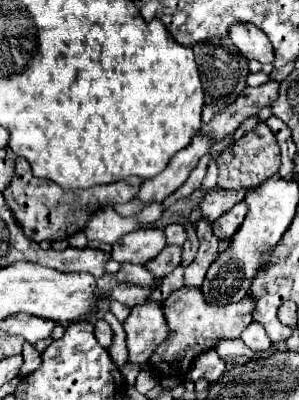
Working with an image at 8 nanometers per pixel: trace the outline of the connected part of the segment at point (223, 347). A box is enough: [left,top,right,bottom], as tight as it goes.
[215,339,276,360]

